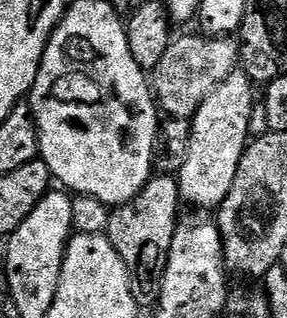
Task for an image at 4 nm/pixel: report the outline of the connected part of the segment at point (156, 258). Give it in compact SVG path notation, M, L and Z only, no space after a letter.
M153 176L144 184L144 189L126 205L113 208L109 215L106 232L108 241L121 256L137 286L159 286L168 265L168 252L176 234L178 218L181 216L182 200L177 178Z

